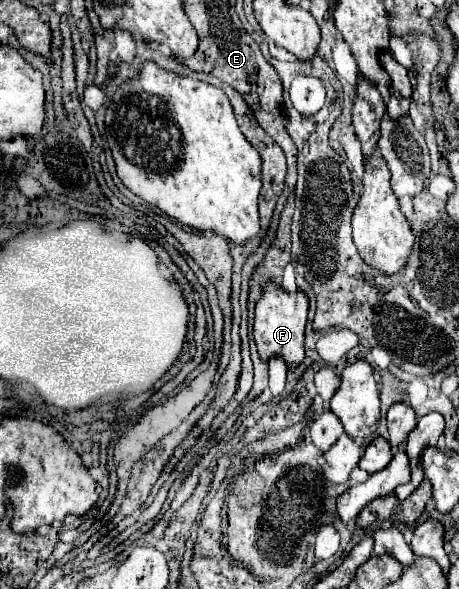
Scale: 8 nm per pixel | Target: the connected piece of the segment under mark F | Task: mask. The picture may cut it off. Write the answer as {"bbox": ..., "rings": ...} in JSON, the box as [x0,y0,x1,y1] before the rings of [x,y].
{"bbox":[252,282,308,366],"rings":[[[264,282],[262,296],[256,302],[254,326],[252,326],[258,354],[266,360],[270,356],[282,356],[288,366],[298,366],[304,360],[306,314],[308,314],[308,296],[302,290],[296,290],[290,294],[274,282]]]}

